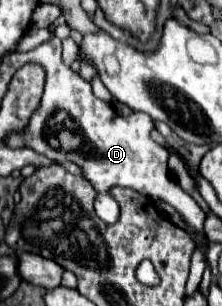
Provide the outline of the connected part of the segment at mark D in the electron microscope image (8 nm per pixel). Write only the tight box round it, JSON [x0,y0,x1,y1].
[18,59,206,231]

